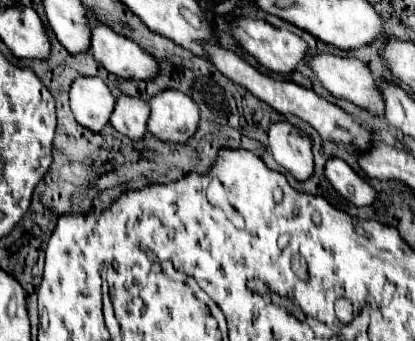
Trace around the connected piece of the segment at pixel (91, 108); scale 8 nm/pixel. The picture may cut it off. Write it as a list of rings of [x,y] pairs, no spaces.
[[[78,77],[70,89],[70,107],[76,121],[90,129],[92,133],[100,133],[114,111],[116,99],[102,79],[96,77]]]

